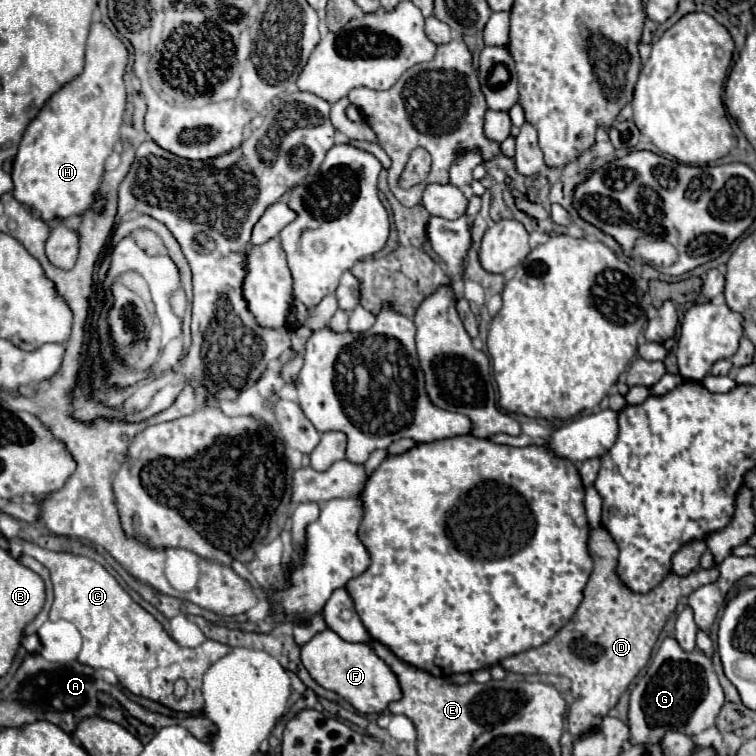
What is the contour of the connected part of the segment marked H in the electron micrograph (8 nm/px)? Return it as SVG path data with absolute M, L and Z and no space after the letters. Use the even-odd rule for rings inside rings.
M93 23L87 39L83 73L65 83L57 93L53 93L41 107L39 115L25 129L25 135L19 143L19 153L13 163L13 183L15 183L13 197L19 203L27 205L29 209L39 211L41 219L45 221L51 221L55 217L65 219L71 215L79 215L89 207L97 209L103 205L103 201L99 201L95 193L103 177L103 163L111 155L113 145L119 141L119 127L123 123L123 113L127 105L127 93L123 83L127 59L129 51L121 43L121 39L113 35L113 31L103 23Z

